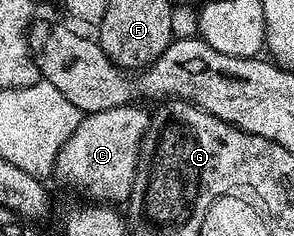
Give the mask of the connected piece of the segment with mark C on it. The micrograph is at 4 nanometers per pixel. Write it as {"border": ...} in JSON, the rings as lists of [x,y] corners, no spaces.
{"border":[[[131,103],[87,113],[58,150],[55,175],[60,175],[70,187],[85,192],[89,201],[123,205],[132,195],[142,141],[150,131],[149,109],[136,107],[135,103]]]}

